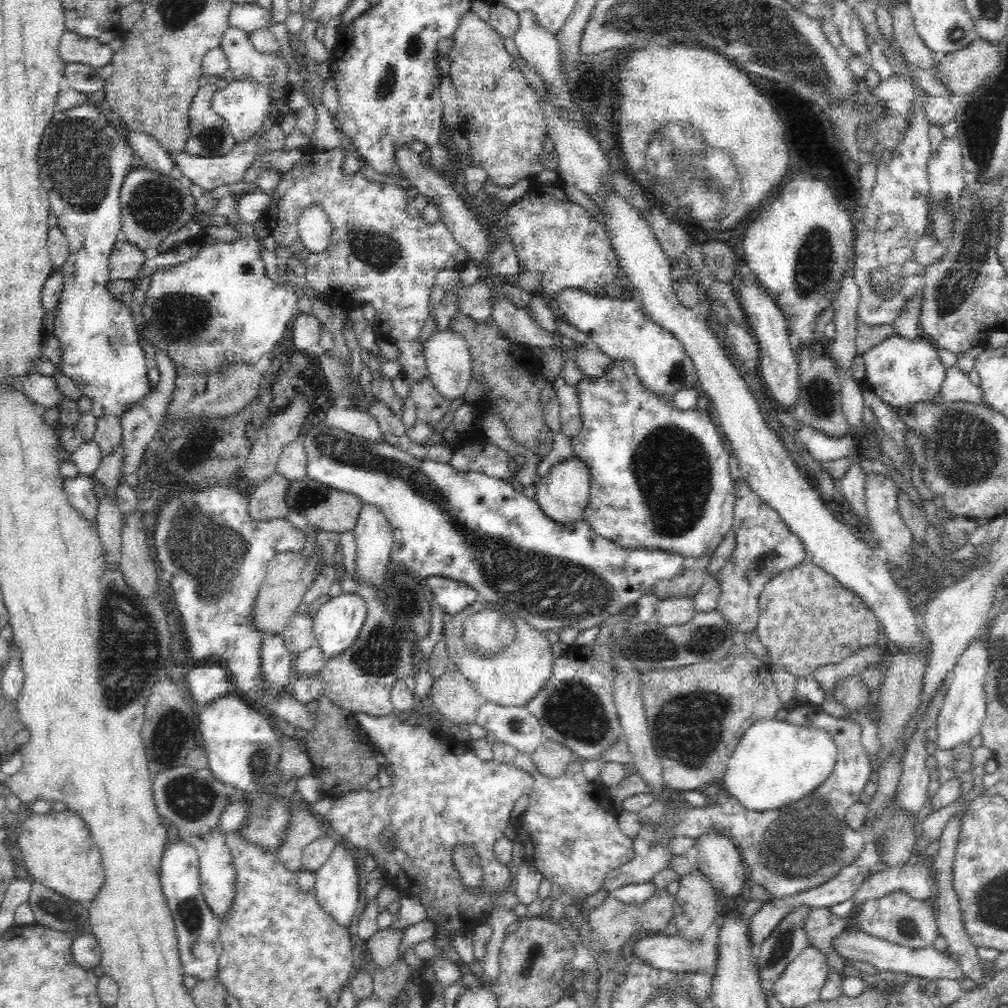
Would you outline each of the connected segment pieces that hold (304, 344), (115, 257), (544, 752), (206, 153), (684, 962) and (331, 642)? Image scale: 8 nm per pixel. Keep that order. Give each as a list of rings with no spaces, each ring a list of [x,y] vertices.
[[[298,314],[294,324],[292,324],[292,340],[296,350],[306,350],[308,354],[316,356],[320,352],[324,352],[320,348],[320,334],[322,334],[322,322],[318,322],[318,318],[314,318],[312,314]]]
[[[118,240],[110,256],[110,280],[136,280],[148,258],[148,252],[138,250],[130,242]]]
[[[546,740],[542,746],[538,746],[536,752],[532,752],[532,762],[536,770],[548,778],[560,776],[572,760],[574,752],[554,740]]]
[[[206,84],[198,90],[190,114],[190,132],[186,140],[186,152],[200,158],[216,158],[226,156],[238,140],[232,130],[226,126],[224,118],[212,110],[214,96],[218,88],[214,84]]]
[[[714,924],[706,930],[706,934],[702,936],[700,942],[688,942],[684,936],[642,936],[640,940],[634,942],[634,956],[642,958],[644,962],[648,962],[652,968],[664,970],[664,972],[678,972],[678,974],[696,974],[698,968],[714,968],[718,964],[718,934],[720,928],[716,928]]]
[[[344,592],[326,602],[314,616],[316,646],[324,652],[324,660],[348,652],[362,634],[368,616],[362,596]]]

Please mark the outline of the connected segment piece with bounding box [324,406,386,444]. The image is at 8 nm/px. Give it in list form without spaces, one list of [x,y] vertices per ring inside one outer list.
[[[330,406],[324,424],[328,428],[342,430],[342,432],[358,436],[362,440],[370,440],[370,442],[376,442],[376,444],[386,444],[384,436],[382,436],[384,432],[382,432],[378,420],[372,414],[362,412],[360,408],[342,410],[338,406]]]

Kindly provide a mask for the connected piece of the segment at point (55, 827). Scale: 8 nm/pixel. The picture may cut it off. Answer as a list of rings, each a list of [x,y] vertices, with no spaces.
[[[62,810],[48,814],[30,814],[30,818],[22,824],[18,848],[24,856],[32,882],[40,882],[60,896],[86,906],[98,896],[106,878],[102,856],[96,842],[92,840],[88,826],[76,812]]]

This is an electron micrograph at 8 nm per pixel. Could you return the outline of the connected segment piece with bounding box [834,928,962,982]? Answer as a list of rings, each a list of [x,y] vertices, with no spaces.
[[[846,930],[840,936],[834,938],[834,950],[846,958],[846,960],[858,960],[858,962],[868,962],[878,968],[878,972],[896,972],[896,974],[906,974],[912,978],[928,978],[928,982],[936,982],[938,978],[952,978],[960,980],[962,978],[962,966],[948,958],[948,954],[938,952],[934,946],[914,950],[908,946],[892,944],[888,940],[880,940],[876,936],[870,936],[862,930]]]

